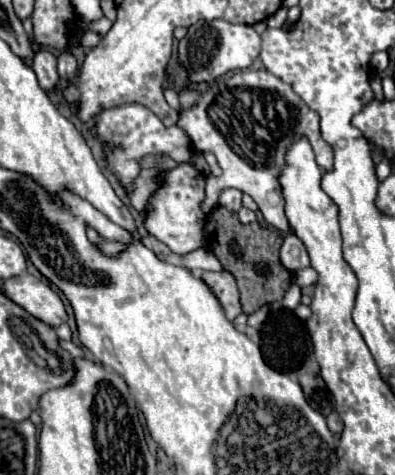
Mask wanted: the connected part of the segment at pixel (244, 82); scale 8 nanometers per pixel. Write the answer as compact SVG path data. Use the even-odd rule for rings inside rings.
M241 70L231 78L217 80L205 94L201 94L199 102L193 108L181 110L179 116L181 118L177 126L187 132L195 150L213 152L221 168L221 176L211 178L205 184L205 214L209 214L217 206L221 190L237 188L257 202L267 226L279 232L289 232L289 222L283 210L285 200L281 194L281 184L277 180L285 148L293 140L307 136L317 156L317 164L323 170L331 170L333 152L319 134L319 116L307 108L307 104L293 92L289 84L267 70Z

